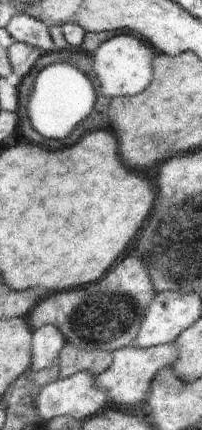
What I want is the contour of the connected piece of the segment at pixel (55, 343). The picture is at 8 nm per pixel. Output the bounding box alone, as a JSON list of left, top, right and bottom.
[31,325,68,370]

